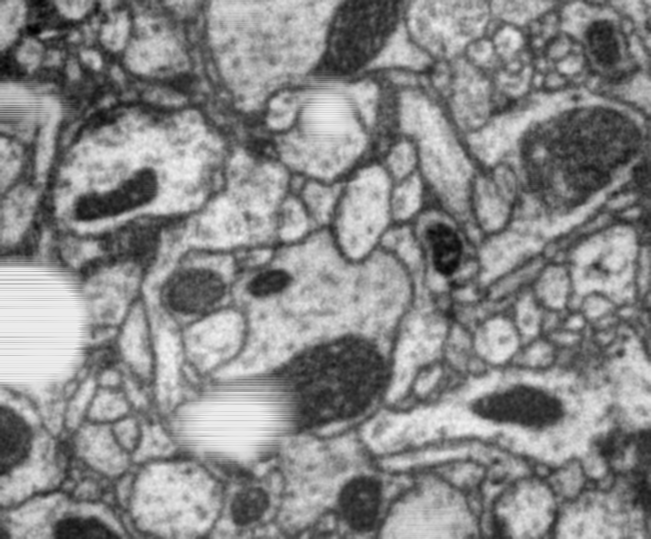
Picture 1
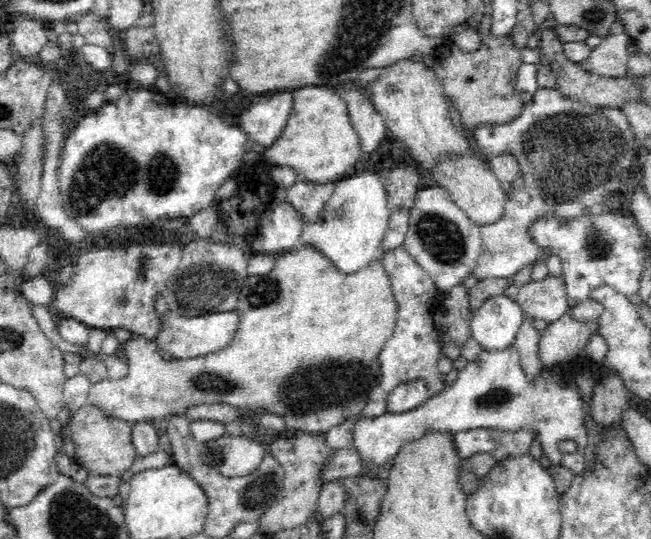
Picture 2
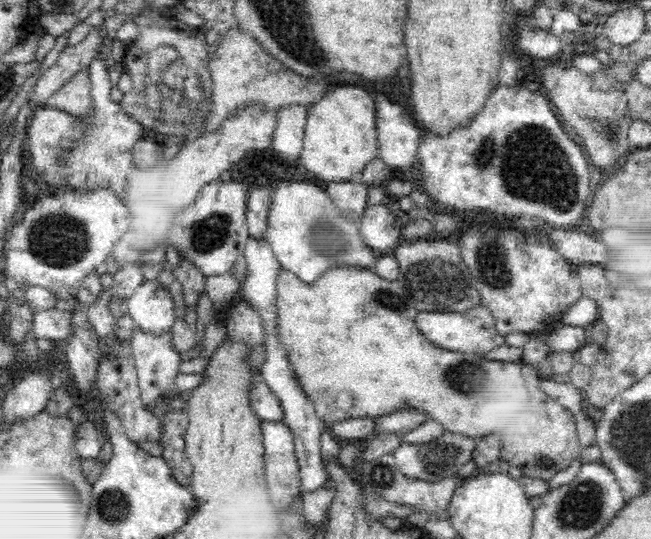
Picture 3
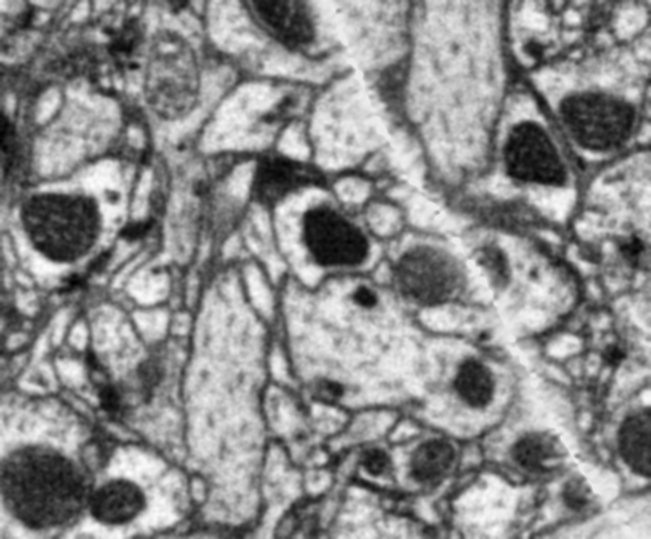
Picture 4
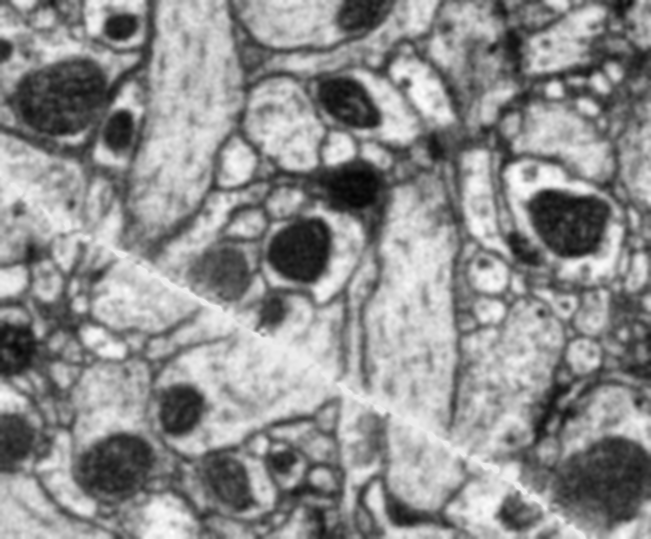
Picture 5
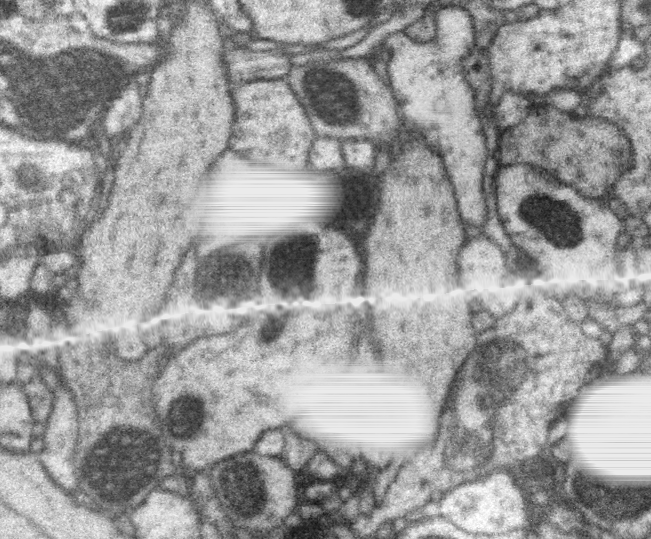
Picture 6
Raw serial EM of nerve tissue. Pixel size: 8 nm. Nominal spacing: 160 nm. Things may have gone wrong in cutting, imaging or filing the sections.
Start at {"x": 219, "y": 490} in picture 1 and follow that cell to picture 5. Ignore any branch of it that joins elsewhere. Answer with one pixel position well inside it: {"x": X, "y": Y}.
{"x": 164, "y": 521}

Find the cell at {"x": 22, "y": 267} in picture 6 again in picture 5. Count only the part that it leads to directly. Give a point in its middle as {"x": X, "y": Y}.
{"x": 12, "y": 281}

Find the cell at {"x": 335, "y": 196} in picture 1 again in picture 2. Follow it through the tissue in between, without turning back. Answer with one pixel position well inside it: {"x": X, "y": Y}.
{"x": 309, "y": 199}

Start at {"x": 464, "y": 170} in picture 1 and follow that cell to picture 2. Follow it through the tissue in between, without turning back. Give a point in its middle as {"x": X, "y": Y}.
{"x": 411, "y": 98}

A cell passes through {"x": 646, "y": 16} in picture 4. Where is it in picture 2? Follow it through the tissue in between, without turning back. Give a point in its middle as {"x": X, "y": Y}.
{"x": 30, "y": 37}

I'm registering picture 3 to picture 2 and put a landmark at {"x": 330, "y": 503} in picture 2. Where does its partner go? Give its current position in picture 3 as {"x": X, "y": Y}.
{"x": 320, "y": 503}

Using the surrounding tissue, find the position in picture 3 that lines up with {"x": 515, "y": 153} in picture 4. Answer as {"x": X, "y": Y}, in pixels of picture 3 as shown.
{"x": 511, "y": 146}

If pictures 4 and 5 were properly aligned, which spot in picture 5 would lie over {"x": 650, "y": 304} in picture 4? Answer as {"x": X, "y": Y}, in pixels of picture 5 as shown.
{"x": 9, "y": 300}

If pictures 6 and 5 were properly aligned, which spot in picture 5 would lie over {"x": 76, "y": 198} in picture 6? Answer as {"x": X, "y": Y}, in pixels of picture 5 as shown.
{"x": 79, "y": 194}

